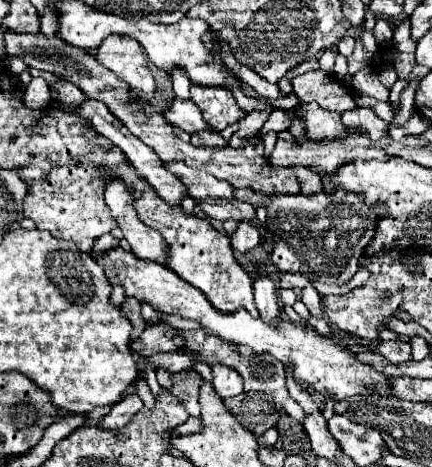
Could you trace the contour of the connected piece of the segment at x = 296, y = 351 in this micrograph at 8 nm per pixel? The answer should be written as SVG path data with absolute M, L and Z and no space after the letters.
M113 247L103 255L93 255L93 259L103 267L109 283L121 285L127 297L137 297L139 301L149 303L155 311L191 319L207 331L219 335L223 341L247 345L255 353L271 353L285 365L291 363L293 375L299 383L311 385L321 395L333 395L335 401L361 393L373 393L377 385L389 385L385 375L375 371L371 365L359 363L347 347L333 343L329 337L319 335L311 327L301 327L291 321L279 321L279 325L269 325L261 317L253 319L245 309L239 309L237 313L219 313L217 309L213 309L213 305L207 301L207 297L203 297L199 289L183 281L179 275L171 273L171 269L155 261L143 261L121 247Z

